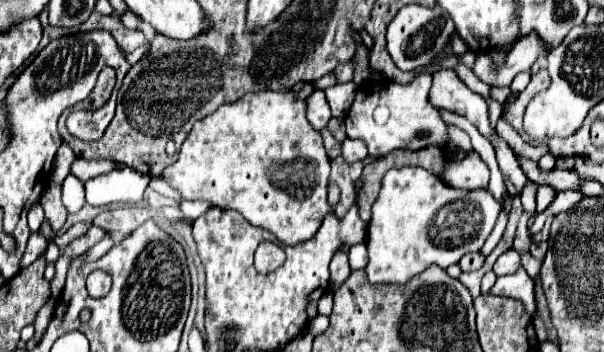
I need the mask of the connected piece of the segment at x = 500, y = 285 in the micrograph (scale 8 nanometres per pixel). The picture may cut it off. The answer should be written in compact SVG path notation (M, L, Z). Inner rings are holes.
M523 269L513 273L513 275L505 275L505 277L497 277L491 293L493 295L507 295L507 297L515 297L519 301L523 301L525 309L529 315L535 315L535 291L533 291L535 283L529 275L523 275Z

